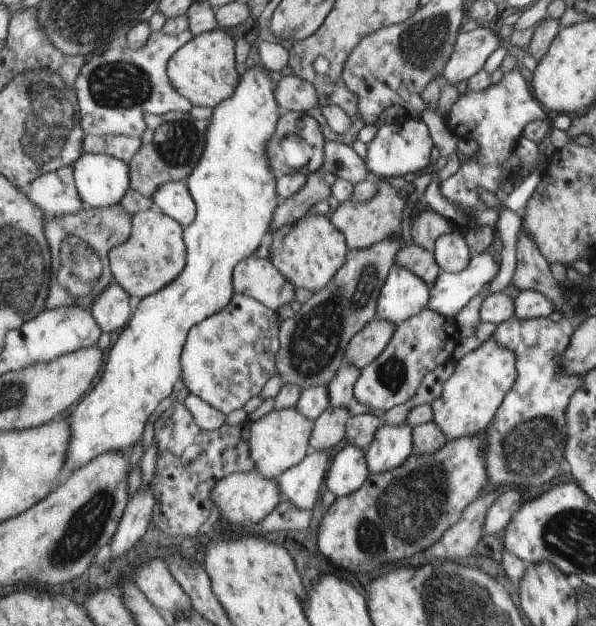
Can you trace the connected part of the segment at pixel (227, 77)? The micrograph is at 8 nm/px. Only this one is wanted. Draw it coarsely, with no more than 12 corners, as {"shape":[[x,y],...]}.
{"shape":[[193,37],[168,64],[193,106],[217,107],[238,86],[233,40]]}

